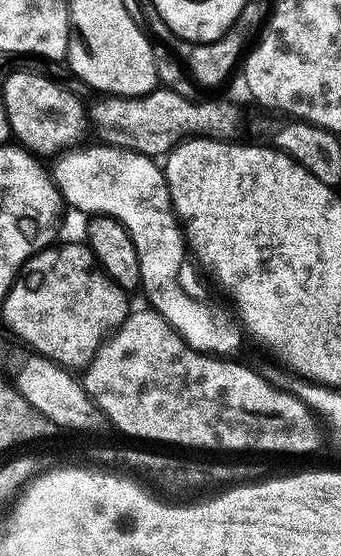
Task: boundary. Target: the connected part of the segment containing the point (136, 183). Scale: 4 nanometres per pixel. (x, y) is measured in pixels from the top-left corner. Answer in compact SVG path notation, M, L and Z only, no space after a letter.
M94 144L88 149L72 147L54 158L55 166L50 166L49 172L64 202L86 215L112 217L125 226L137 251L139 284L141 293L147 296L146 304L161 314L198 353L235 355L245 338L240 322L231 321L230 315L222 313L217 306L198 301L179 278L183 260L189 257L189 246L171 206L160 162L144 153Z

